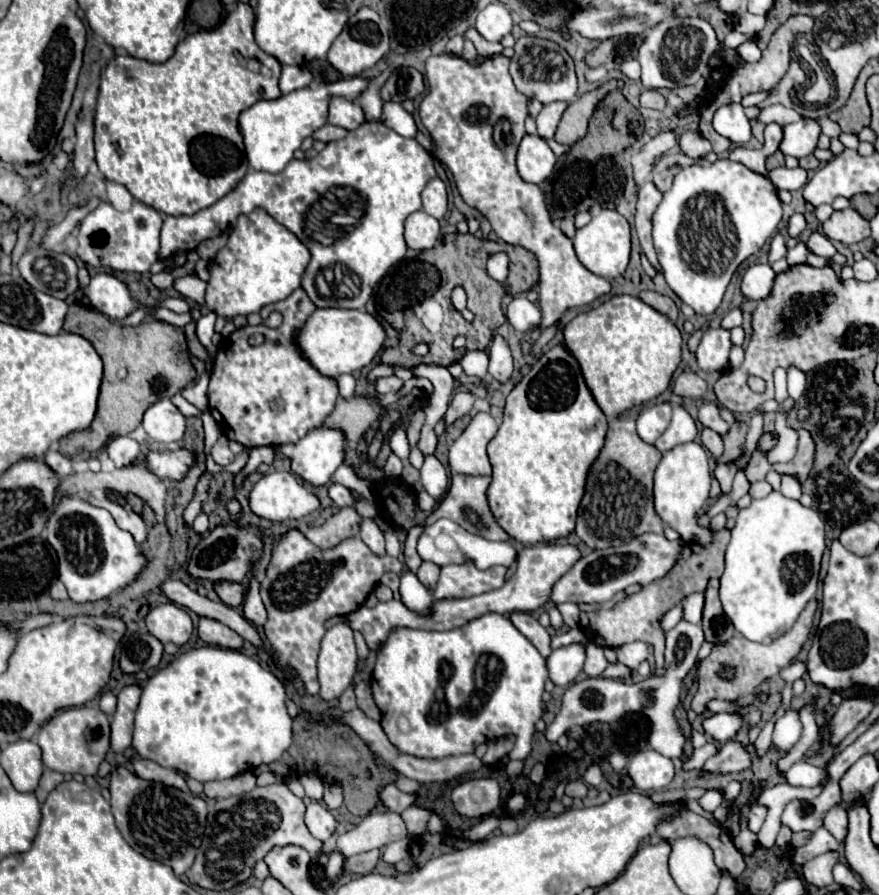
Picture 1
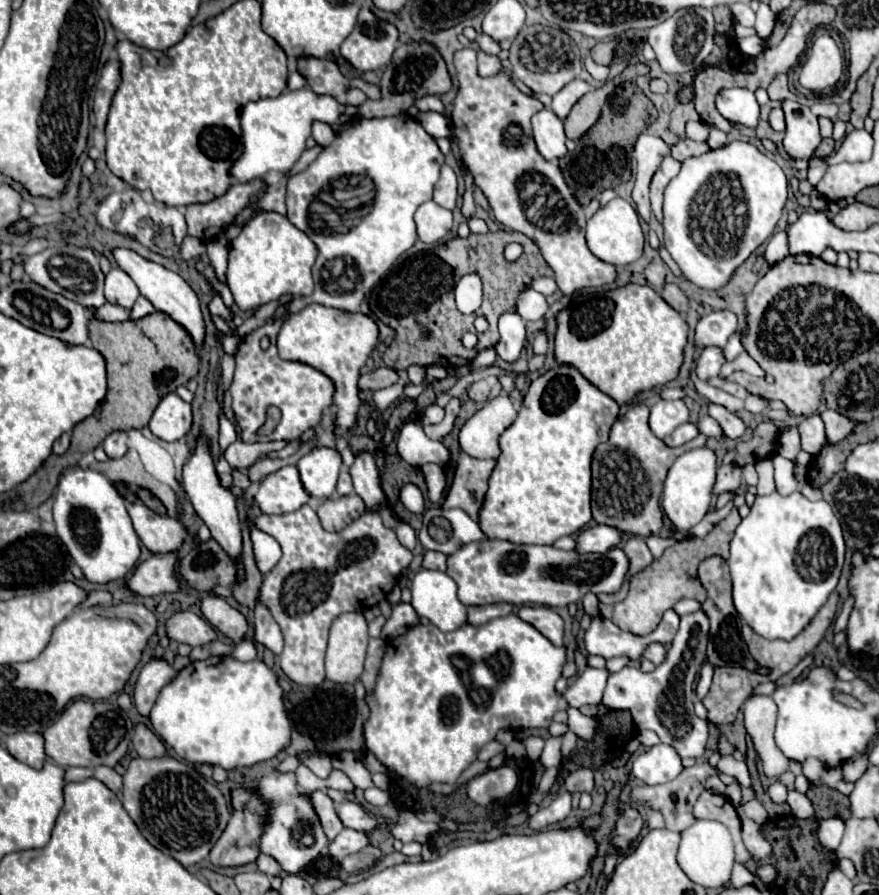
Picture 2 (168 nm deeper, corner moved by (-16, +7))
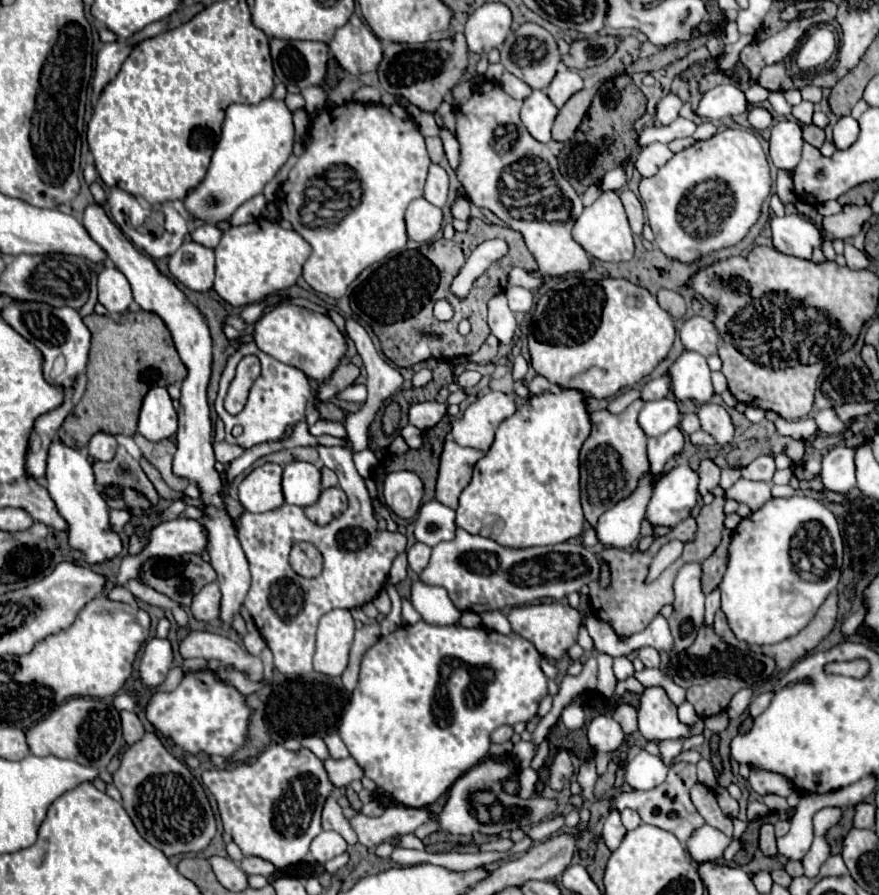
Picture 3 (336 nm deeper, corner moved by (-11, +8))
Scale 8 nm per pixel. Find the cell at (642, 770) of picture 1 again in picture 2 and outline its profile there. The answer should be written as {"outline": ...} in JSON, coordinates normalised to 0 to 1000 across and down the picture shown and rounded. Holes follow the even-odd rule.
{"outline":[[[746,831],[735,840],[728,840],[719,854],[719,863],[737,878],[767,872],[776,863],[771,840],[760,831]]]}

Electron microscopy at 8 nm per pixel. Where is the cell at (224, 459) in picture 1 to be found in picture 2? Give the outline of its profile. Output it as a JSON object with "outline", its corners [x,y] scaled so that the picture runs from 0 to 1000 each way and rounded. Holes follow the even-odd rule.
{"outline":[[[275,492],[264,494],[257,503],[255,503],[255,512],[257,516],[268,523],[284,523],[298,507],[305,507],[313,503],[320,503],[328,496],[328,493],[306,493],[306,494],[291,494],[291,496],[280,496]]]}

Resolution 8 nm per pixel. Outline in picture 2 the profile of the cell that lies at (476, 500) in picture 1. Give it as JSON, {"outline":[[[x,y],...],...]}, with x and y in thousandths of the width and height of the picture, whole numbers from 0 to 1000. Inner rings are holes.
{"outline":[[[523,505],[516,536],[510,545],[507,559],[503,568],[523,568],[537,581],[544,581],[544,570],[551,561],[551,552],[555,545],[555,534],[564,521],[564,514],[544,514],[528,505]]]}

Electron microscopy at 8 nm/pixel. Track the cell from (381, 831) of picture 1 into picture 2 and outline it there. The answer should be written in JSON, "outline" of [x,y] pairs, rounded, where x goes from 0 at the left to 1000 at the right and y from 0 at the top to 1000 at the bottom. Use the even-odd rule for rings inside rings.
{"outline":[[[391,925],[375,943],[373,943],[373,952],[380,961],[389,961],[396,954],[403,954],[407,950],[412,950],[419,943],[419,934],[414,930],[405,930],[398,925]]]}

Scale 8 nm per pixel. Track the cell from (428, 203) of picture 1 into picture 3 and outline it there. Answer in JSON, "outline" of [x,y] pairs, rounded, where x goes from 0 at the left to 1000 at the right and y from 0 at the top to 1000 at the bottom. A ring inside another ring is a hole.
{"outline":[[[490,184],[486,204],[484,204],[484,222],[497,231],[504,231],[509,227],[509,211],[511,211],[511,198],[502,184]]]}

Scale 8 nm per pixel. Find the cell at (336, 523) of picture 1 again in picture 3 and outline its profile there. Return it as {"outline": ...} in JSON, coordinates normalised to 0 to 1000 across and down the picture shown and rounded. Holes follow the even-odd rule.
{"outline":[[[377,544],[377,546],[367,546],[367,551],[358,564],[347,566],[347,575],[363,587],[372,587],[381,578],[386,578],[392,569],[395,569],[392,549],[388,544]]]}

